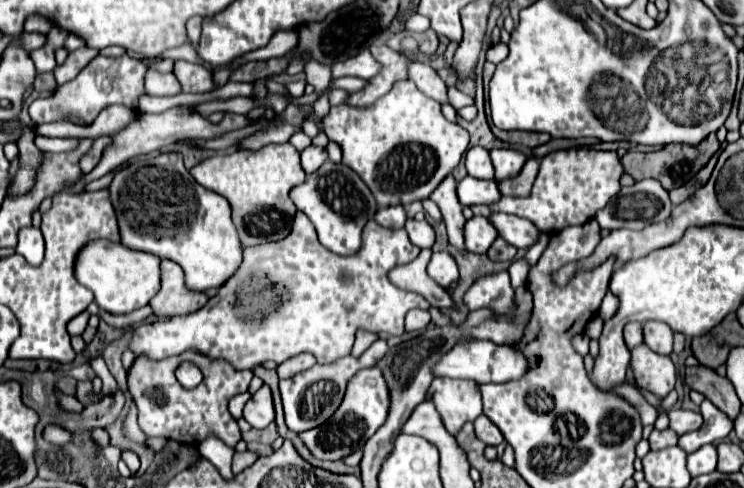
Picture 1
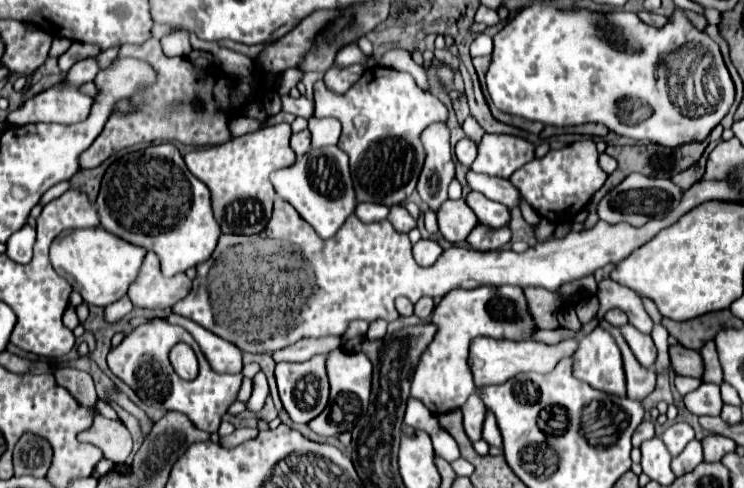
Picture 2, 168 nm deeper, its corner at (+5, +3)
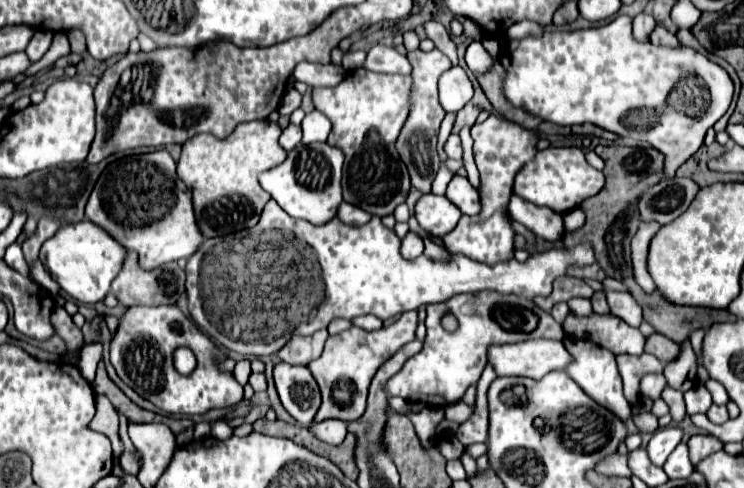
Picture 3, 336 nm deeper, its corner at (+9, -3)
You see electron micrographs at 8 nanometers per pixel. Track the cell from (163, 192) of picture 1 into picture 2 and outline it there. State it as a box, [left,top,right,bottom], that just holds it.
[95,142,221,276]

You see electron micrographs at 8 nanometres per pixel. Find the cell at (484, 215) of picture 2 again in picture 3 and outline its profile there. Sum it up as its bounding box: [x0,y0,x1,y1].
[445,174,481,214]

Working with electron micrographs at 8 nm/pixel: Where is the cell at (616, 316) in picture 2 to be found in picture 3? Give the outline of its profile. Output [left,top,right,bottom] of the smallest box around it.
[591,290,609,314]

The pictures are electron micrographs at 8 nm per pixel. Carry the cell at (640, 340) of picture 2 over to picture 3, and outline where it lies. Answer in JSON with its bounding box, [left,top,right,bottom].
[563,312,645,354]

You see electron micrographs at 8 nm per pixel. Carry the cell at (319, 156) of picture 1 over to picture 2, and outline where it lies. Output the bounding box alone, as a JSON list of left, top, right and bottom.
[291,130,311,156]

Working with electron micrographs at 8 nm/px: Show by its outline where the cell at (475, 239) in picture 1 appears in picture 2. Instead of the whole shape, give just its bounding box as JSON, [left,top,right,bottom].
[437,200,479,244]

